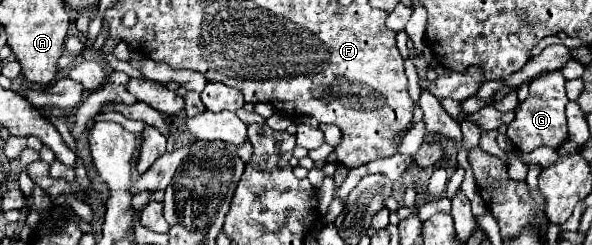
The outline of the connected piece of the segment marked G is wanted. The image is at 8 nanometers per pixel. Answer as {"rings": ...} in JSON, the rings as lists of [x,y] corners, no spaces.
{"rings":[[[561,71],[549,73],[529,83],[529,97],[517,107],[515,119],[507,125],[507,137],[513,141],[515,149],[521,153],[531,153],[537,147],[549,145],[557,149],[567,139],[567,117],[565,117],[565,77]]]}

